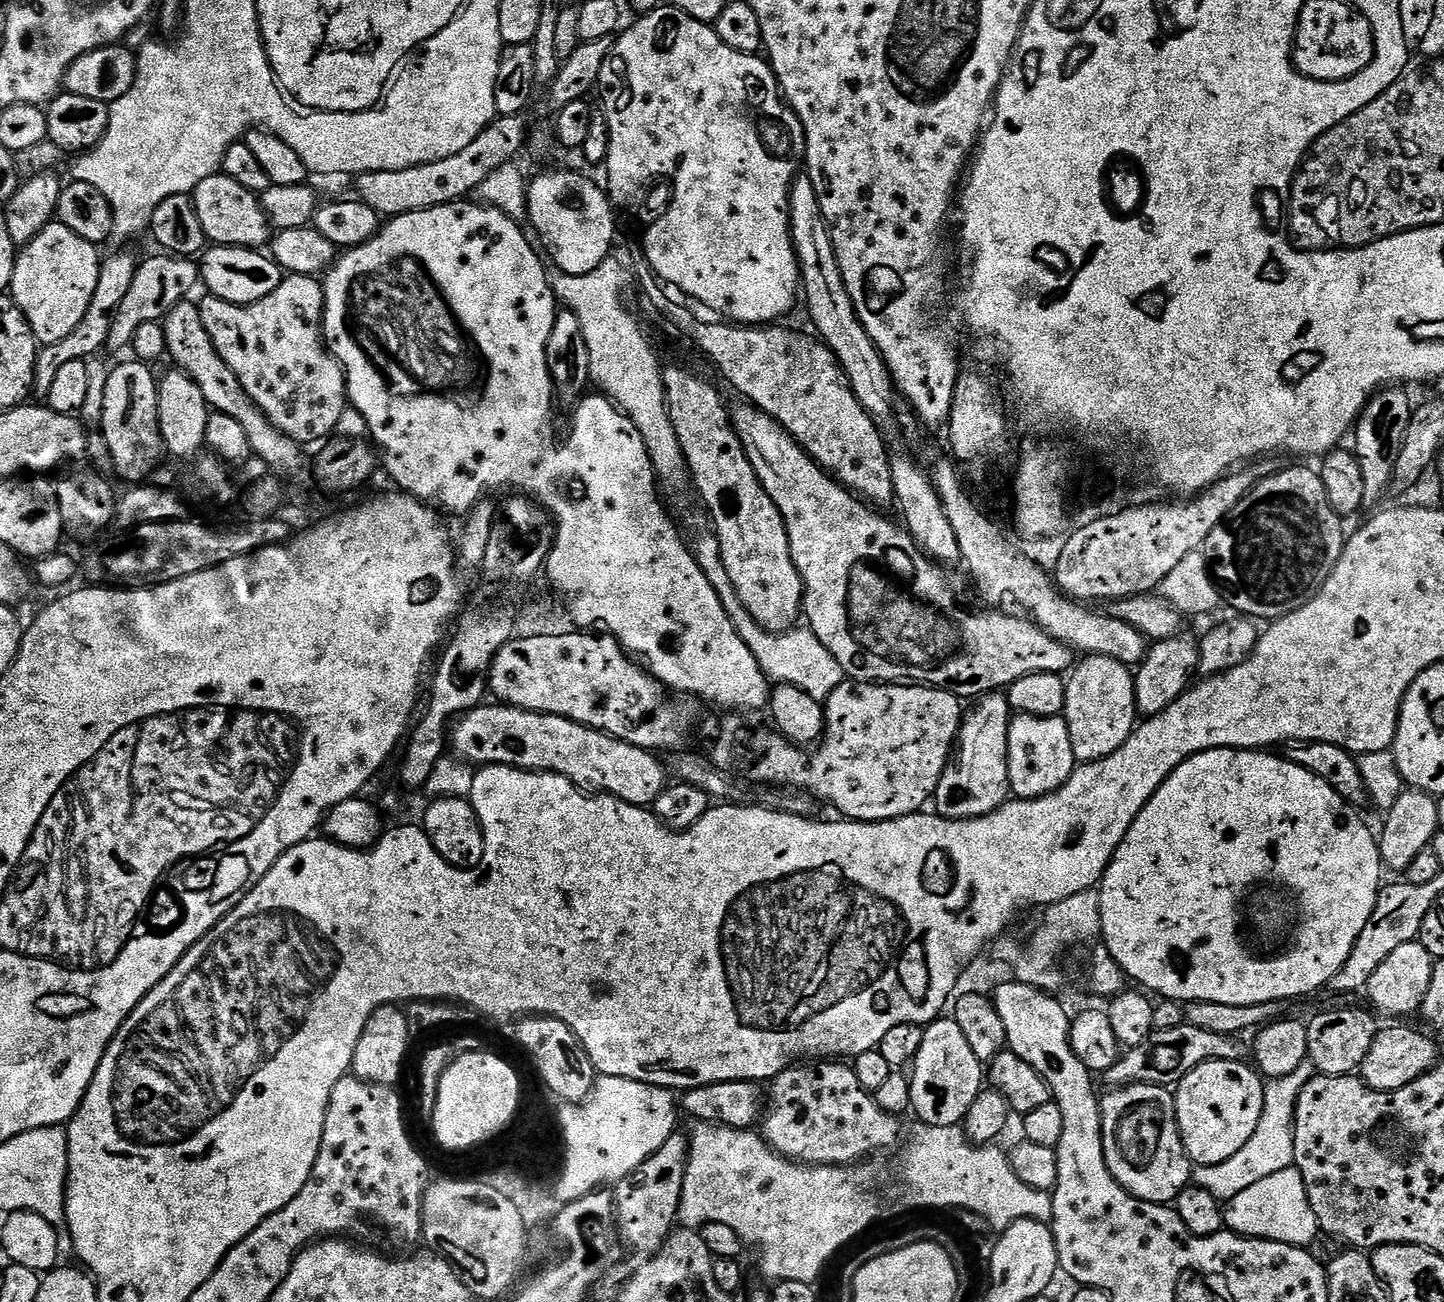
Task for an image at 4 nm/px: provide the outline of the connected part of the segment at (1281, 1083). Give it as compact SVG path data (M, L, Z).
M1306 1059L1298 1070L1288 1074L1286 1078L1269 1080L1264 1085L1264 1101L1262 1102L1262 1118L1258 1118L1258 1126L1254 1126L1254 1134L1250 1134L1250 1142L1234 1154L1234 1158L1226 1158L1226 1162L1205 1164L1194 1172L1195 1187L1206 1190L1215 1200L1227 1202L1234 1199L1242 1190L1254 1186L1254 1182L1262 1182L1262 1178L1270 1178L1270 1174L1278 1174L1294 1165L1294 1118L1298 1098L1317 1070L1312 1061Z

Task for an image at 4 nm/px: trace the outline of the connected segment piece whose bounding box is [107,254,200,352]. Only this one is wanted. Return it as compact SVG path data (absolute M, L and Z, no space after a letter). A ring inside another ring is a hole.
M156 254L136 267L134 281L130 284L129 293L122 298L118 310L112 315L107 347L120 352L131 349L134 333L138 326L155 320L163 321L168 312L181 301L187 299L196 286L199 285L199 265L187 257L175 257L171 254Z

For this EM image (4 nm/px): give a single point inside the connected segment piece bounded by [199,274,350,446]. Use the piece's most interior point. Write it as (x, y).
(275, 346)

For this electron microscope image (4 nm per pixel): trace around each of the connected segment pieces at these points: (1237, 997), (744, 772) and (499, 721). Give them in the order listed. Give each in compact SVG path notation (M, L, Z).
M1211 748L1205 752L1195 752L1191 758L1183 760L1165 778L1162 786L1158 786L1158 790L1154 790L1154 794L1146 802L1146 806L1142 806L1138 818L1134 818L1130 830L1126 830L1118 850L1112 856L1108 869L1104 872L1103 880L1098 885L1100 905L1102 906L1100 936L1102 937L1103 947L1107 948L1109 954L1114 958L1116 965L1123 970L1125 977L1129 981L1137 980L1141 984L1137 984L1141 989L1147 990L1149 993L1165 1000L1177 1002L1191 1002L1194 1000L1201 1000L1202 1002L1226 1002L1226 1006L1258 1006L1262 1002L1278 1002L1279 1000L1295 1002L1299 996L1308 996L1311 992L1318 991L1319 988L1321 990L1327 989L1330 980L1338 974L1342 967L1346 966L1346 960L1350 957L1354 944L1358 942L1358 936L1362 933L1362 930L1366 927L1366 922L1368 922L1372 912L1374 912L1376 899L1378 899L1382 889L1382 881L1380 882L1382 861L1380 859L1380 846L1377 837L1374 835L1374 832L1371 832L1364 825L1363 818L1356 813L1359 811L1353 805L1343 800L1334 790L1334 786L1330 786L1330 782L1322 779L1317 772L1306 770L1283 755L1271 756L1272 754L1268 750L1253 750L1251 748Z
M845 679L823 701L824 734L811 750L793 744L775 730L748 733L748 724L740 717L743 715L728 714L720 724L710 759L723 772L754 784L799 788L825 805L837 808L840 811L837 813L849 820L893 820L921 811L927 805L924 803L935 797L936 787L960 734L960 704L961 697L947 688L921 686L915 682Z
M488 702L471 712L465 712L455 721L450 732L450 744L461 761L473 766L505 764L511 768L525 768L528 772L556 772L570 778L570 782L585 790L599 790L631 804L650 806L670 783L670 773L665 761L655 751L639 748L625 740L614 738L585 724L567 720L545 712L527 712L499 702Z

